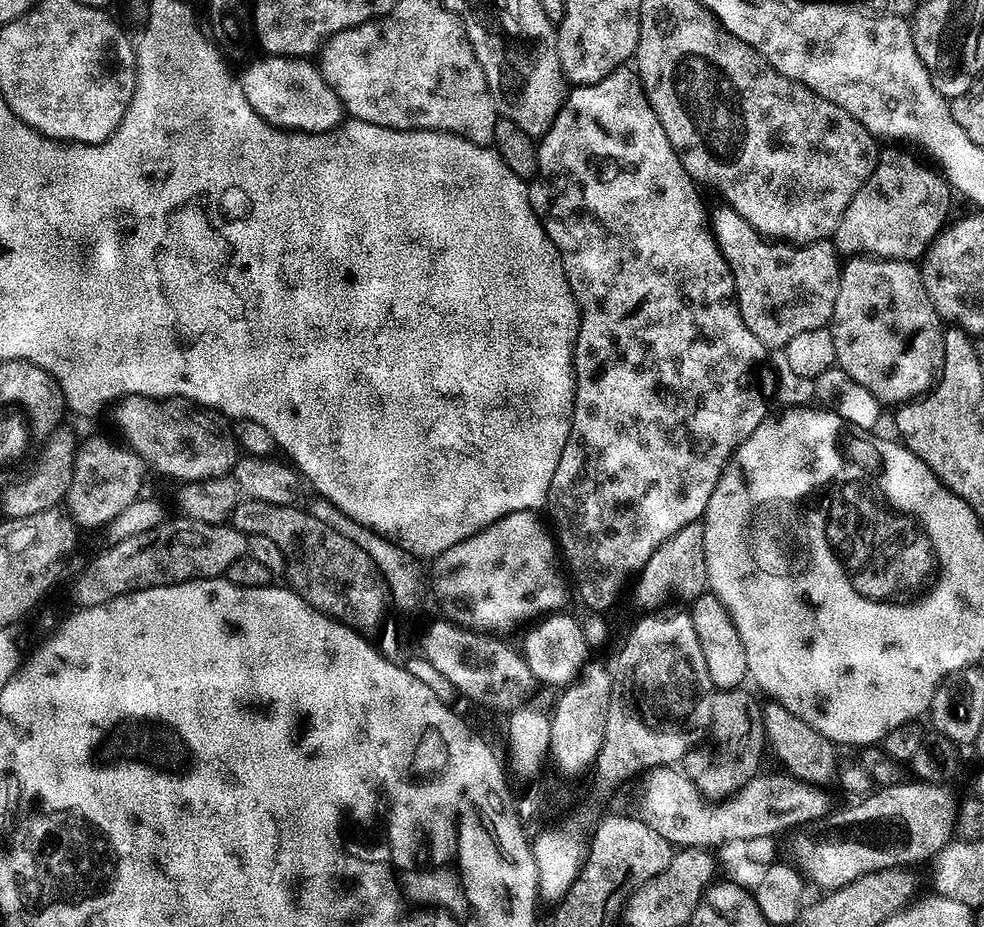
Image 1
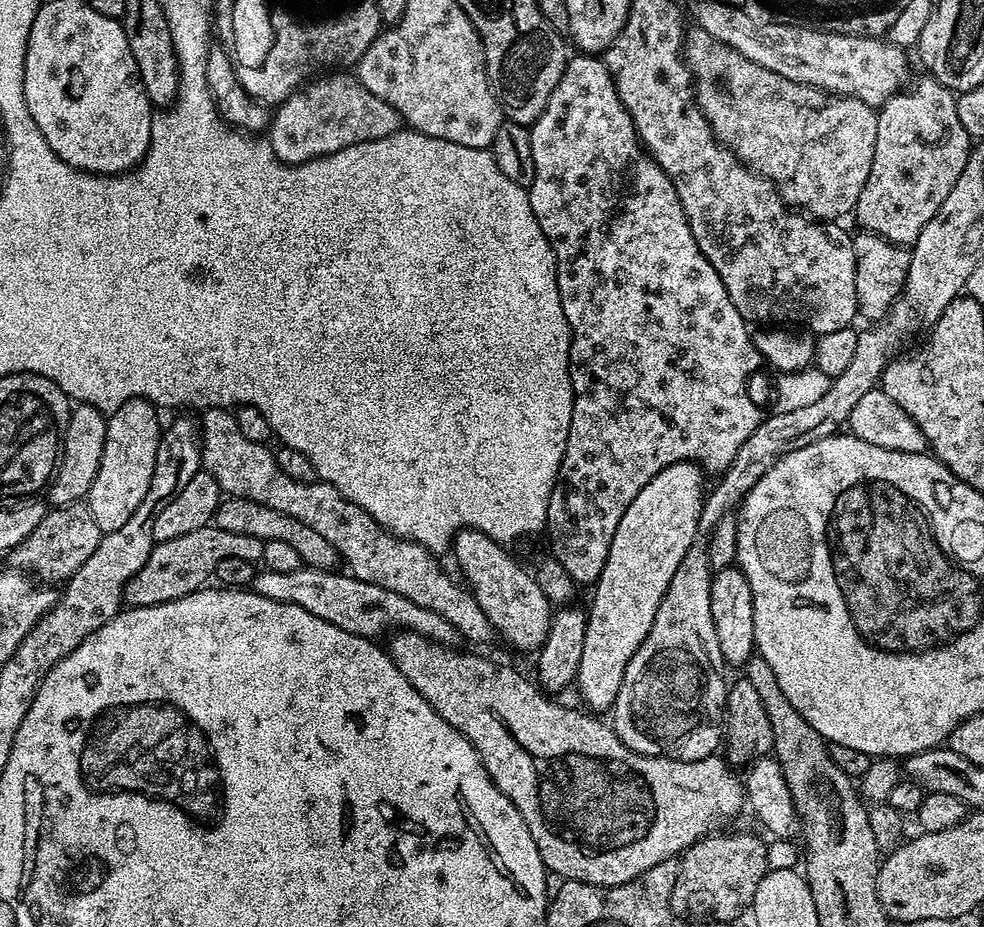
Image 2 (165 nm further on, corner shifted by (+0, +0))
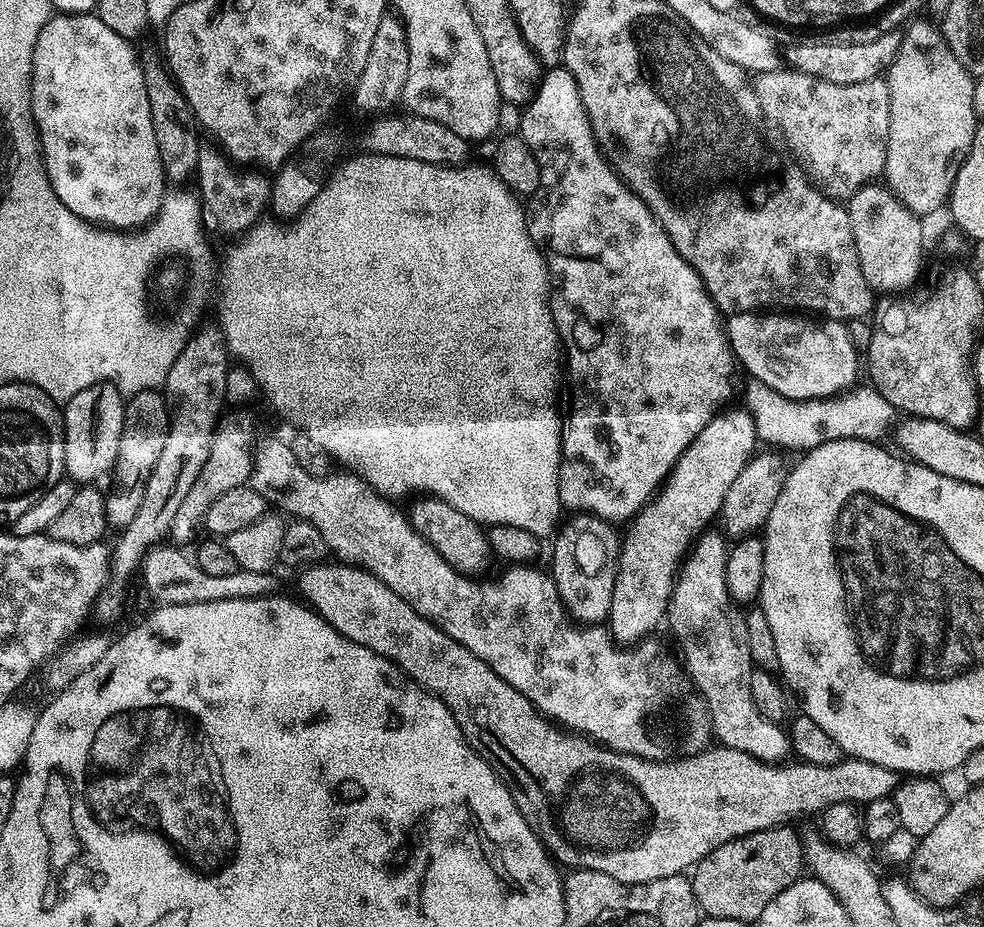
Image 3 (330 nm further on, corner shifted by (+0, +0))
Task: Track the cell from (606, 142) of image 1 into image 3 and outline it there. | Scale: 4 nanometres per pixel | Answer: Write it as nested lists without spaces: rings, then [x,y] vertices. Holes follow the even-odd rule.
[[[563,66],[548,68],[540,77],[536,96],[523,112],[518,134],[526,146],[530,146],[534,158],[538,158],[540,171],[538,190],[526,204],[528,233],[548,264],[548,274],[554,285],[550,292],[552,317],[560,331],[562,352],[566,357],[566,384],[572,387],[572,409],[569,412],[567,409],[564,438],[560,441],[560,502],[565,509],[573,508],[571,511],[576,514],[587,514],[605,522],[628,522],[656,495],[690,442],[694,442],[694,438],[698,438],[705,426],[727,405],[724,403],[732,396],[732,371],[737,371],[738,361],[730,346],[725,317],[704,289],[702,278],[688,265],[686,258],[674,250],[674,242],[670,242],[666,230],[656,221],[656,215],[648,209],[646,202],[642,202],[640,195],[624,183],[623,176],[596,145],[586,106],[582,104],[582,94],[568,69]]]

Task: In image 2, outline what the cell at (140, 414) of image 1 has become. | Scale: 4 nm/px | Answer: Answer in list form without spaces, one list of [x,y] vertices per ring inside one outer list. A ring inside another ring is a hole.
[[[205,407],[204,421],[198,424],[198,439],[200,441],[200,463],[203,471],[216,479],[221,493],[225,497],[231,498],[237,496],[243,500],[253,500],[262,502],[262,506],[270,506],[270,510],[282,510],[282,514],[290,514],[290,518],[298,518],[310,530],[322,534],[330,546],[334,546],[337,557],[341,561],[348,563],[347,571],[353,576],[357,576],[362,582],[370,582],[390,590],[394,594],[402,594],[402,598],[410,598],[418,606],[426,610],[432,610],[446,622],[450,622],[456,627],[457,633],[468,640],[488,640],[494,636],[494,629],[491,622],[486,618],[486,614],[478,606],[475,596],[469,591],[459,588],[446,573],[440,569],[440,564],[435,555],[423,548],[420,544],[413,544],[411,540],[401,540],[392,535],[392,533],[381,528],[372,516],[366,514],[353,501],[345,498],[332,484],[323,482],[313,482],[303,484],[294,478],[290,478],[280,468],[280,461],[274,455],[272,456],[271,447],[250,442],[250,438],[245,438],[242,430],[238,430],[238,422],[231,411],[223,408]]]

